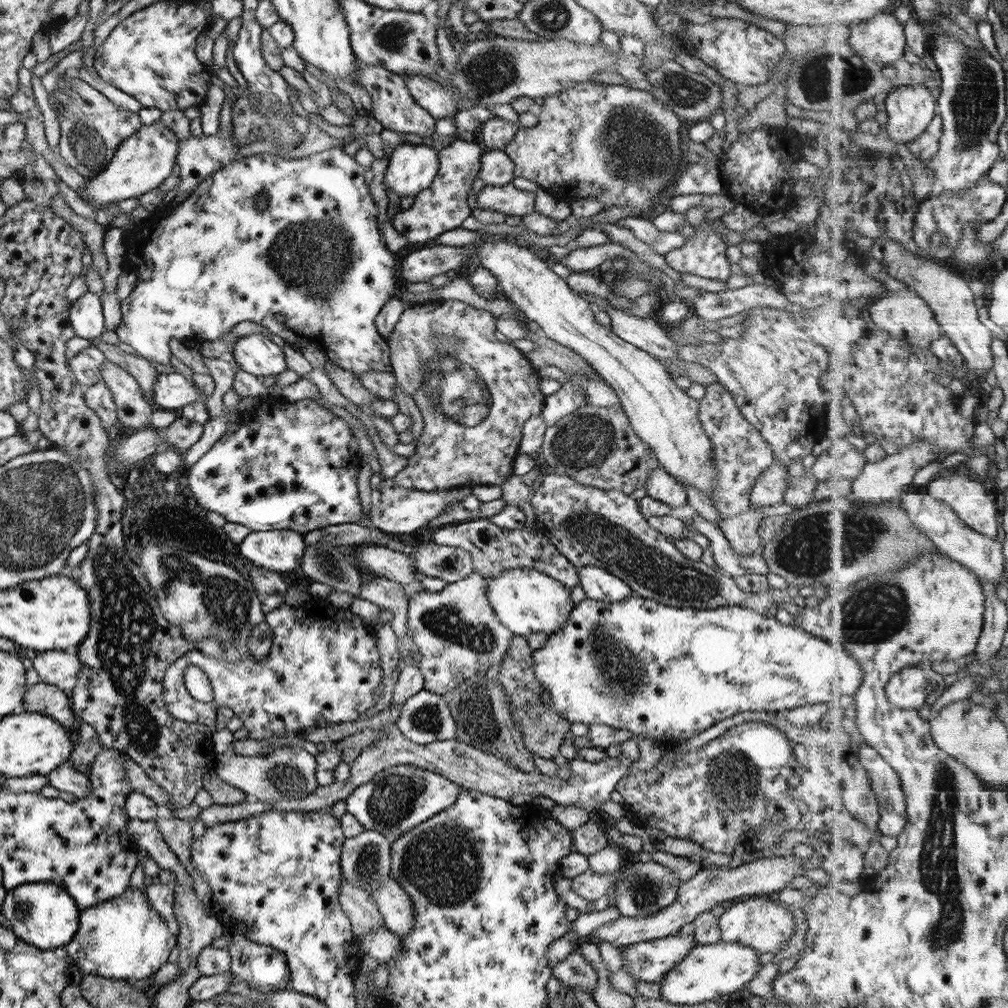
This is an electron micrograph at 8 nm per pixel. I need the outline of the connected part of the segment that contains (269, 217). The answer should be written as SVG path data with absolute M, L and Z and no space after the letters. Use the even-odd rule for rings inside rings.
M333 148L325 150L324 152L313 154L312 156L303 159L283 160L283 158L279 158L273 153L252 155L241 158L240 160L235 160L235 162L231 162L231 164L227 164L227 166L223 166L223 168L219 168L219 170L213 172L213 174L211 174L208 178L205 178L204 181L199 183L199 185L194 188L193 191L185 196L185 198L180 201L177 206L175 206L175 210L169 210L169 212L167 212L164 217L158 217L156 219L155 217L151 216L147 218L147 220L141 226L137 226L137 228L131 230L131 233L128 234L127 242L129 244L129 247L126 248L126 251L122 255L124 256L125 262L127 262L128 268L126 267L123 270L131 269L135 271L135 288L133 288L133 291L129 294L129 296L119 301L122 319L121 323L119 323L113 330L114 333L117 335L117 338L121 342L123 342L123 344L129 344L129 346L131 346L131 348L133 348L133 350L137 352L139 356L141 355L144 359L156 362L157 364L168 365L169 363L171 363L168 360L169 355L171 355L168 348L168 342L169 340L171 340L171 338L176 338L183 343L185 342L185 340L187 340L187 342L191 342L191 340L193 340L200 344L206 344L211 340L219 341L220 338L222 338L222 336L226 334L226 331L229 331L231 328L233 328L235 324L237 324L238 322L243 322L243 320L249 320L249 322L260 324L263 329L267 329L270 333L280 336L283 341L287 342L289 345L293 346L296 349L300 349L303 346L311 346L313 350L318 350L319 352L323 353L326 362L329 361L335 363L336 365L339 365L339 368L351 371L357 378L360 374L363 374L364 372L370 370L391 373L392 370L388 357L388 344L378 334L377 329L374 325L374 318L379 310L381 310L381 307L387 301L389 301L389 299L395 296L395 292L403 288L401 286L398 274L398 258L400 255L390 252L384 245L384 241L381 237L381 233L379 232L378 224L376 222L377 206L375 206L375 204L373 203L368 187L367 185L365 185L363 179L364 171L365 170L361 168L359 164L355 163L355 161L351 159L351 156L343 153L340 149ZM262 195L267 197L267 206L265 206L265 210L257 210L257 208L255 208L255 200L253 199L255 199L256 196Z

